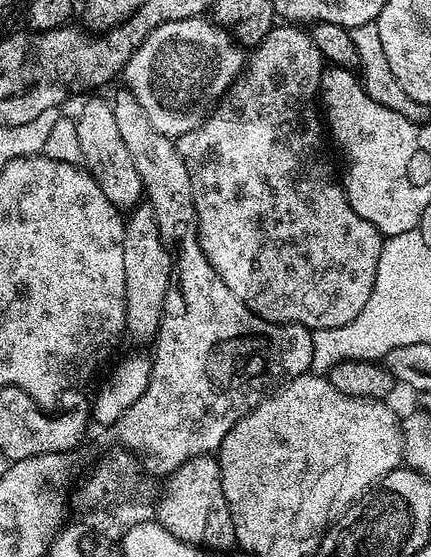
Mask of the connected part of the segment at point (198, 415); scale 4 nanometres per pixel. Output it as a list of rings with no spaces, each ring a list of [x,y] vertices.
[[[122,90],[116,93],[115,99],[110,100],[113,117],[117,117],[117,130],[129,148],[133,165],[137,165],[137,173],[141,173],[145,197],[155,210],[160,237],[168,244],[179,244],[175,249],[173,247],[173,289],[164,297],[163,315],[153,336],[155,355],[149,385],[119,420],[110,424],[109,431],[113,438],[123,442],[120,444],[126,450],[138,453],[144,460],[147,458],[145,467],[147,465],[149,470],[156,471],[161,477],[193,457],[218,452],[229,429],[233,429],[241,417],[248,415],[284,383],[308,374],[313,361],[313,341],[308,328],[296,323],[265,321],[233,297],[229,285],[221,281],[217,269],[209,263],[199,244],[193,185],[189,181],[189,169],[185,169],[185,161],[181,161],[181,153],[175,148],[175,139],[165,133],[157,133],[145,109],[141,109],[141,101],[137,101],[131,90]]]

